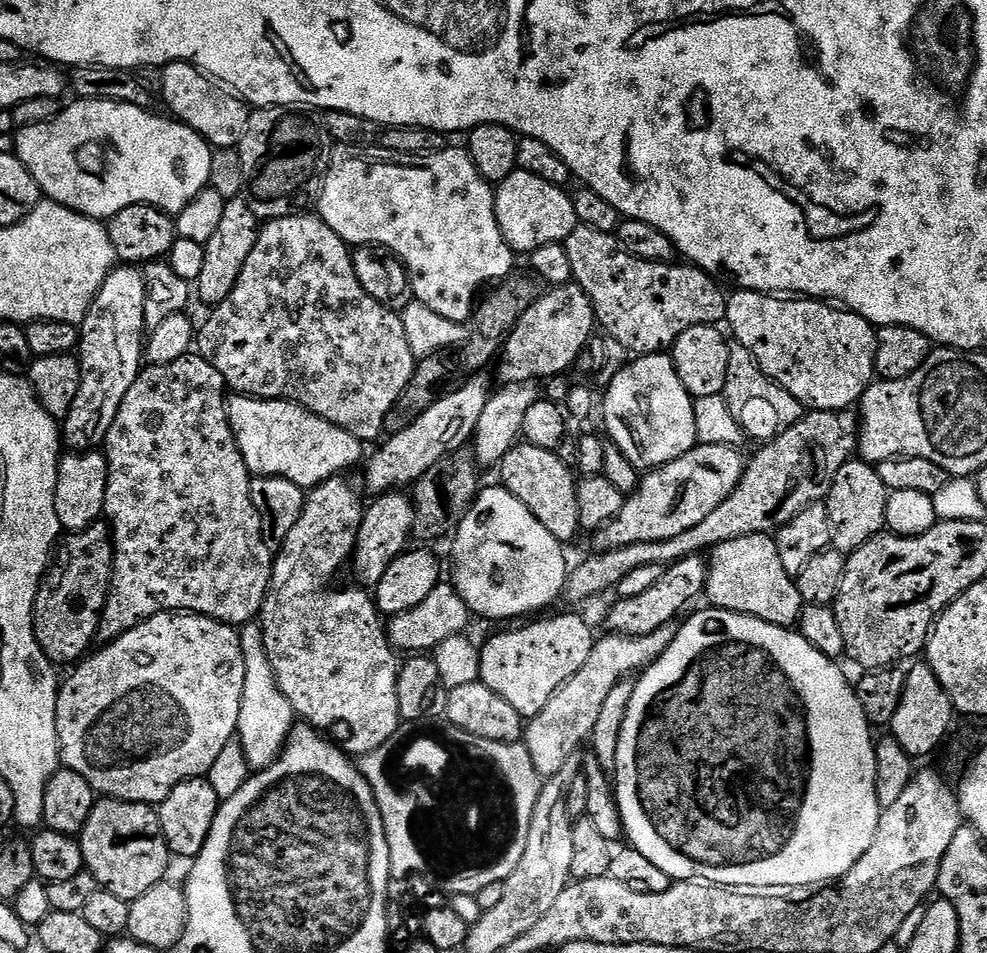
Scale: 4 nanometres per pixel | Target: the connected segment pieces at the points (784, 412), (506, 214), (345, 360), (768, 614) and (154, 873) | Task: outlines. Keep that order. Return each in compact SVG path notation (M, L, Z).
M736 350L729 355L728 370L732 375L728 377L722 395L730 406L730 414L734 414L738 426L749 441L767 442L799 422L801 404L783 386L768 379L743 351Z
M515 171L499 181L494 188L496 194L496 221L504 241L512 247L513 253L531 254L538 246L559 244L578 226L572 196L564 193L558 184L542 182L529 172Z
M293 214L267 221L256 233L254 250L250 250L250 258L246 258L246 266L242 266L242 274L234 290L221 304L215 305L209 312L212 313L209 314L208 321L198 328L198 352L212 363L214 370L218 370L225 385L233 393L257 400L287 400L289 404L298 404L308 412L321 416L326 422L354 434L362 442L381 439L380 431L384 428L384 419L387 416L389 419L393 415L398 398L402 390L406 390L418 363L418 357L410 350L410 342L406 342L403 319L391 308L370 298L366 290L362 290L354 274L349 245L345 244L344 239L338 234L334 234L334 230L330 230L330 226L326 226L326 222L316 214L312 216Z
M759 532L726 540L711 549L706 563L706 597L711 607L741 612L744 616L777 624L780 628L792 628L799 621L805 607L804 599L800 596L795 579L783 569L778 547L771 535Z
M101 799L92 807L86 826L78 833L80 849L84 855L87 871L103 891L118 894L118 898L129 902L137 900L150 886L161 883L168 872L170 853L164 840L164 831L160 829L159 815L149 805L131 804L128 800Z

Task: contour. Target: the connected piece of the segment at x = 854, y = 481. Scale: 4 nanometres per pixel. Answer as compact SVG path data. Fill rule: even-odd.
M859 458L849 459L842 470L838 470L826 497L831 547L835 551L851 554L870 538L881 535L886 528L884 515L889 495L887 486L873 465Z

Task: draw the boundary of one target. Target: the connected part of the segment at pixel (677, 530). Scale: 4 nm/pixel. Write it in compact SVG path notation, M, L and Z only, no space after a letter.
M697 443L696 447L682 454L682 458L651 469L645 475L648 477L637 486L636 493L625 499L622 510L604 525L599 533L599 547L607 550L630 546L634 542L662 542L698 526L698 522L702 522L706 514L714 514L738 486L746 460L736 451L730 444Z

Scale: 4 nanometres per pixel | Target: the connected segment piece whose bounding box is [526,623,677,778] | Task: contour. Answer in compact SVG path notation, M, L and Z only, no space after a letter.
M675 623L662 626L645 636L626 636L623 634L605 635L605 640L597 639L592 646L590 658L586 658L586 666L574 674L552 695L550 702L537 716L531 717L526 724L526 745L534 766L541 777L551 778L561 771L560 764L568 760L572 752L572 743L589 735L592 724L598 722L598 714L602 714L602 702L606 702L606 694L614 690L619 680L631 677L637 670L656 660L668 649L676 636Z

